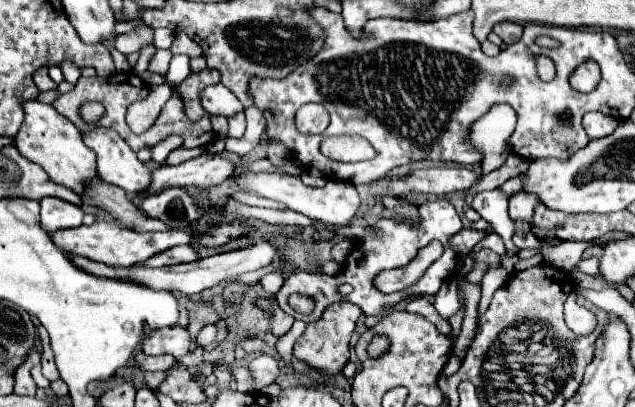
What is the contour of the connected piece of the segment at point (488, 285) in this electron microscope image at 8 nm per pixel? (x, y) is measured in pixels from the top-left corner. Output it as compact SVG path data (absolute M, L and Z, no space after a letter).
M488 268L488 272L484 274L482 278L482 298L480 298L480 304L478 304L478 318L486 312L490 300L492 300L492 294L508 280L508 272L504 268Z

